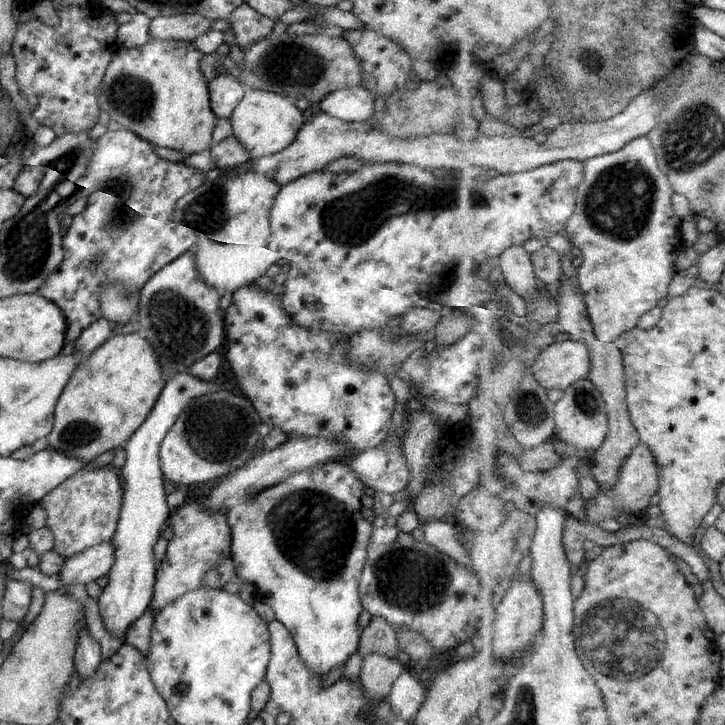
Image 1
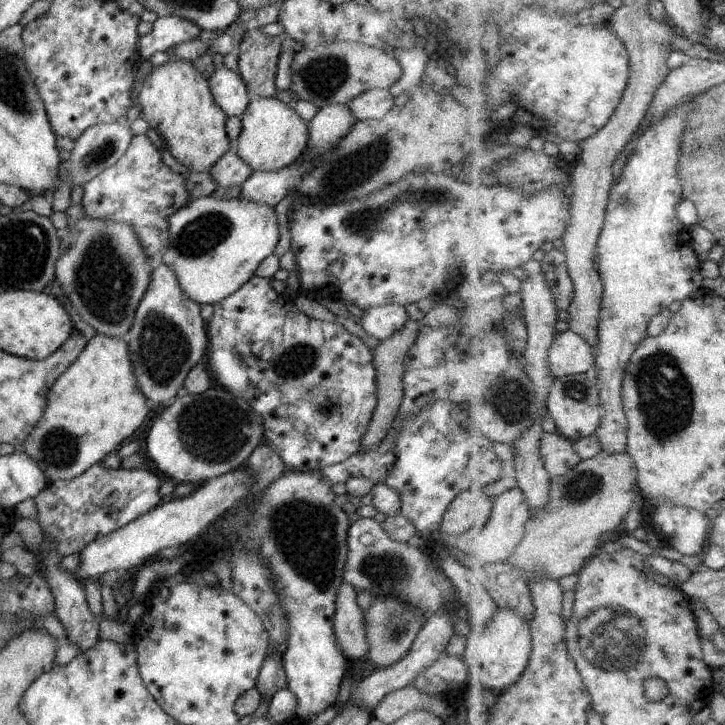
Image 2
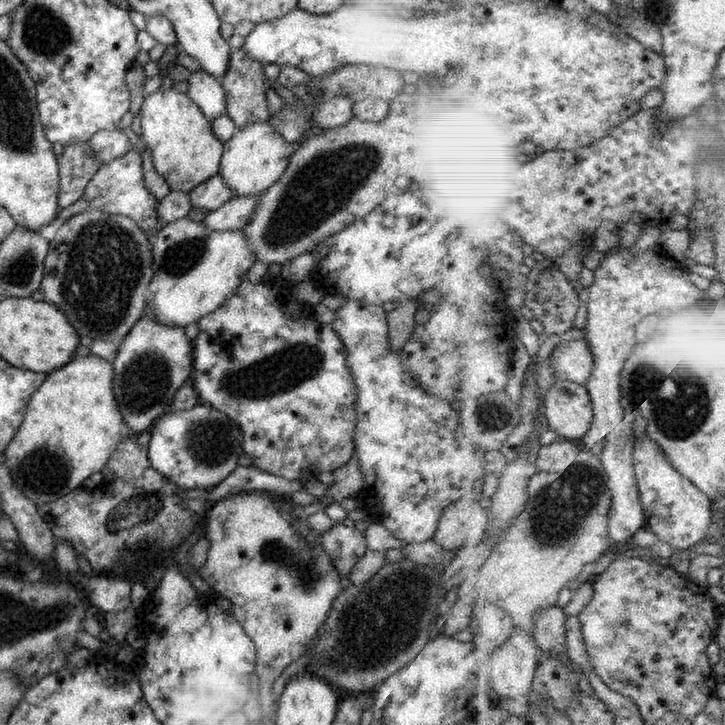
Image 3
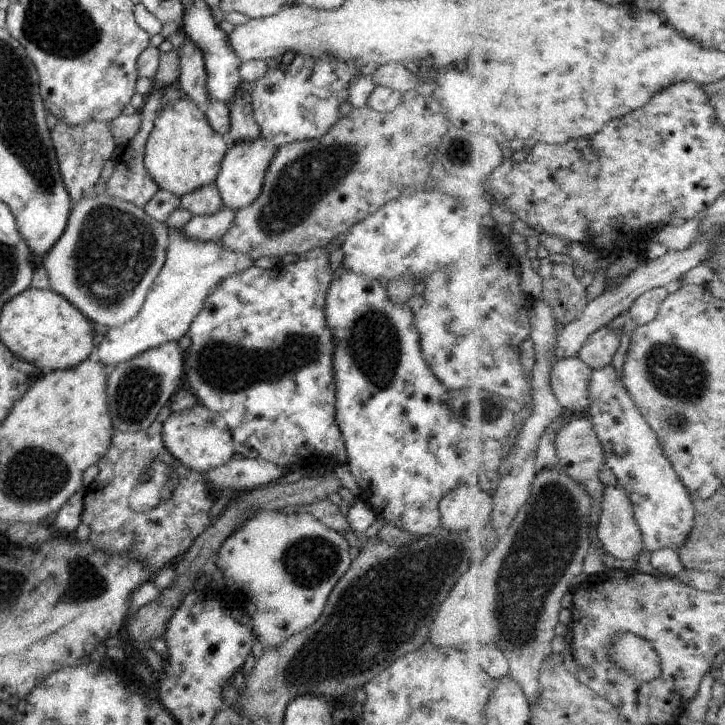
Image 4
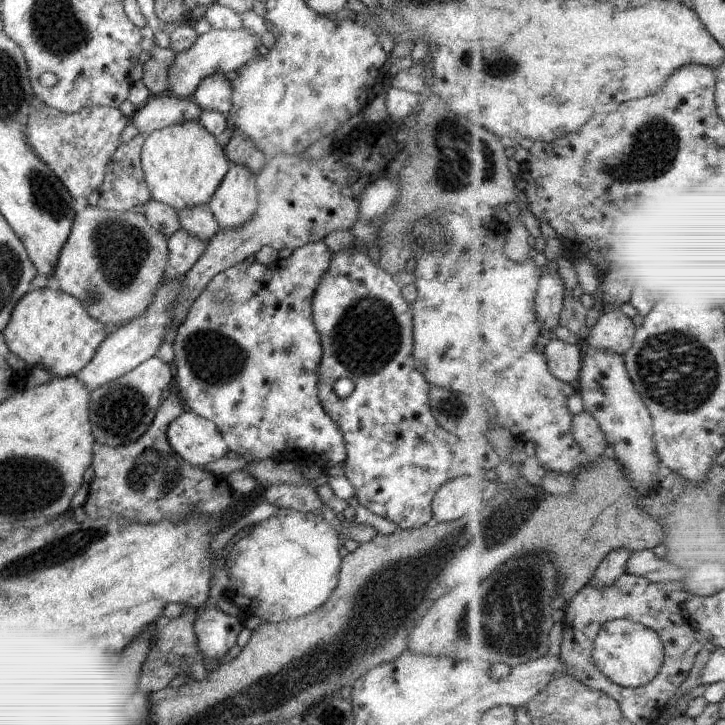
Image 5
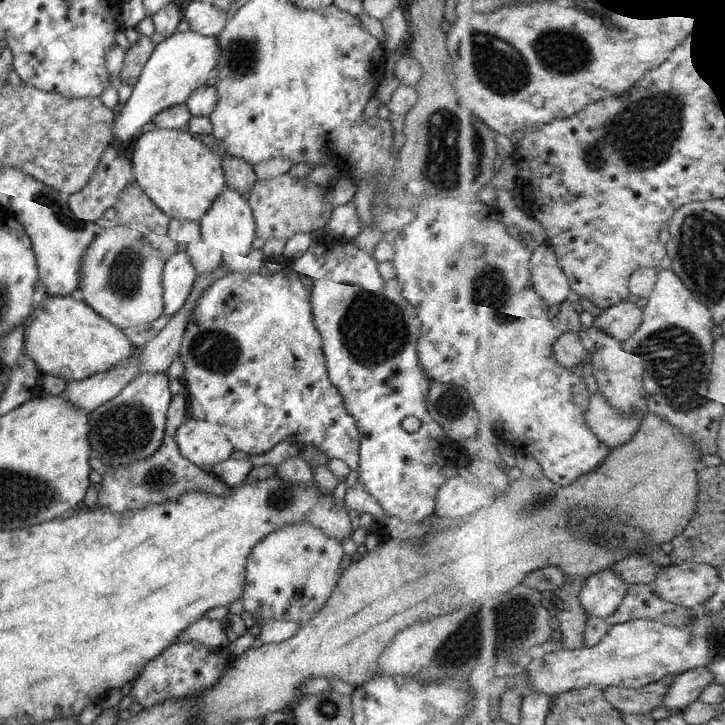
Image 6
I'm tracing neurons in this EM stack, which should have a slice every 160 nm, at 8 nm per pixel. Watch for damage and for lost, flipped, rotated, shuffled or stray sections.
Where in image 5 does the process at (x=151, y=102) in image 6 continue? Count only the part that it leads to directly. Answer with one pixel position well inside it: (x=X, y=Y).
(x=221, y=51)

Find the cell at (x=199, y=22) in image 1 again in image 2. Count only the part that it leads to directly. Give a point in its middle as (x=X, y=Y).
(x=167, y=31)

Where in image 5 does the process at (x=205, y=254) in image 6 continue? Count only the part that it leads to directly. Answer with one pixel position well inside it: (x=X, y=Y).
(x=198, y=221)

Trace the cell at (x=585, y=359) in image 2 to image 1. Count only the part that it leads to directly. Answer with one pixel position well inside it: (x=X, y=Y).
(x=563, y=363)

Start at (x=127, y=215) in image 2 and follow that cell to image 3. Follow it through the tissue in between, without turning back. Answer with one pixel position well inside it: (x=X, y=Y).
(x=117, y=188)

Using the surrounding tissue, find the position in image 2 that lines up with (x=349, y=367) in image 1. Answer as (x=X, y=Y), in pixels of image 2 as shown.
(x=338, y=364)

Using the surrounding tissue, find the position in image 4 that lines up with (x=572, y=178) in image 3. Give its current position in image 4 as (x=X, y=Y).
(x=579, y=169)

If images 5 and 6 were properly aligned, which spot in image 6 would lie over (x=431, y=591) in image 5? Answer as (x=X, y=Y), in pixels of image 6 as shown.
(x=441, y=594)

